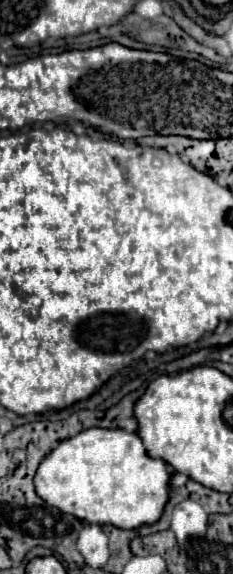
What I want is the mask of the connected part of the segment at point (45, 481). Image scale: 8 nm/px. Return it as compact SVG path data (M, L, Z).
M88 428L62 440L38 466L36 494L50 506L92 524L140 528L160 520L170 496L170 472L164 460L146 456L138 434L120 428Z

